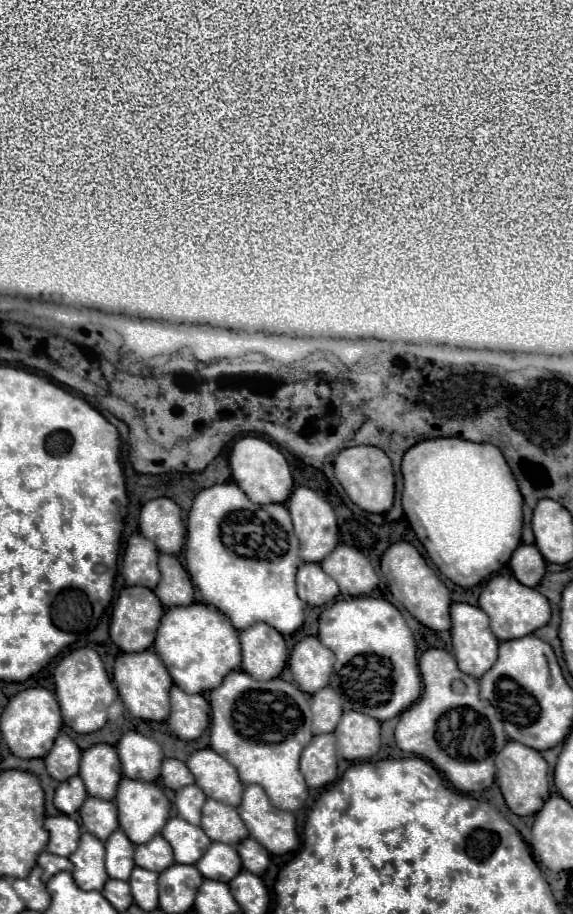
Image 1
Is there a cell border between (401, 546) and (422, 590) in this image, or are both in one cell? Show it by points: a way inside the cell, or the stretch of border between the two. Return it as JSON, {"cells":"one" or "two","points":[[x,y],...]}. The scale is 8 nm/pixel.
{"cells":"one","points":[[405,562]]}

